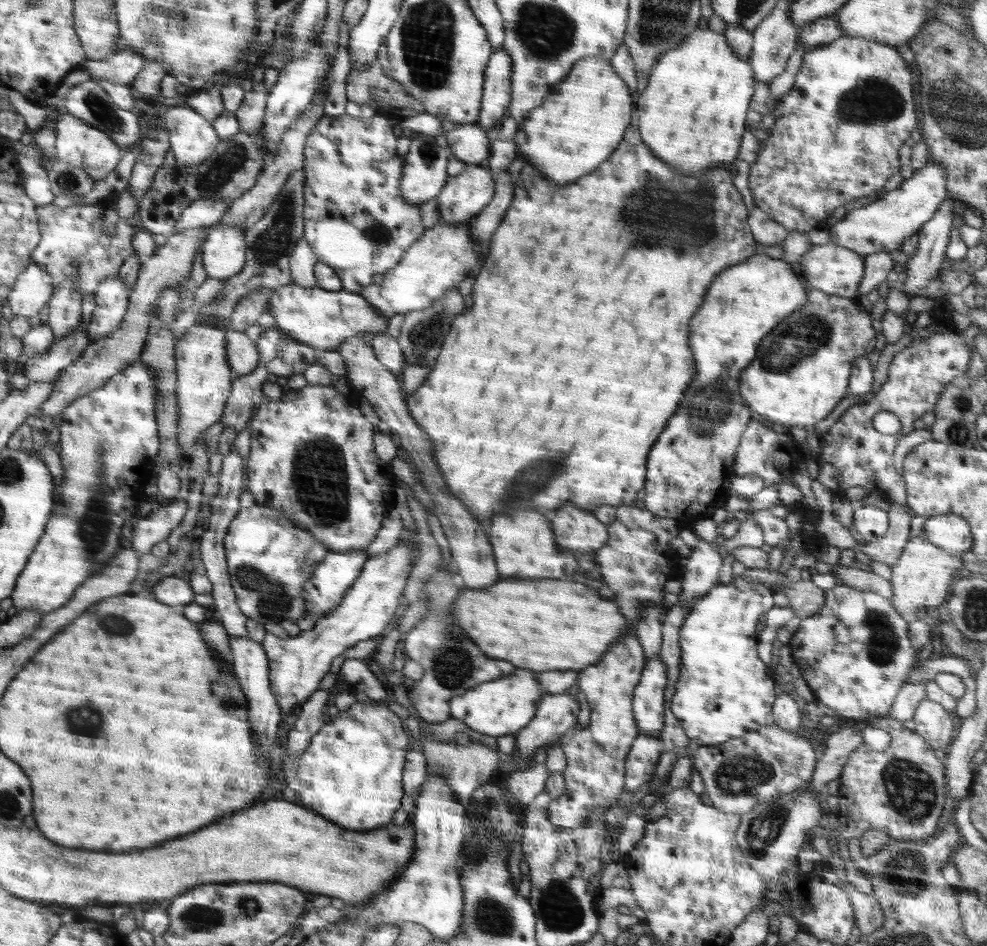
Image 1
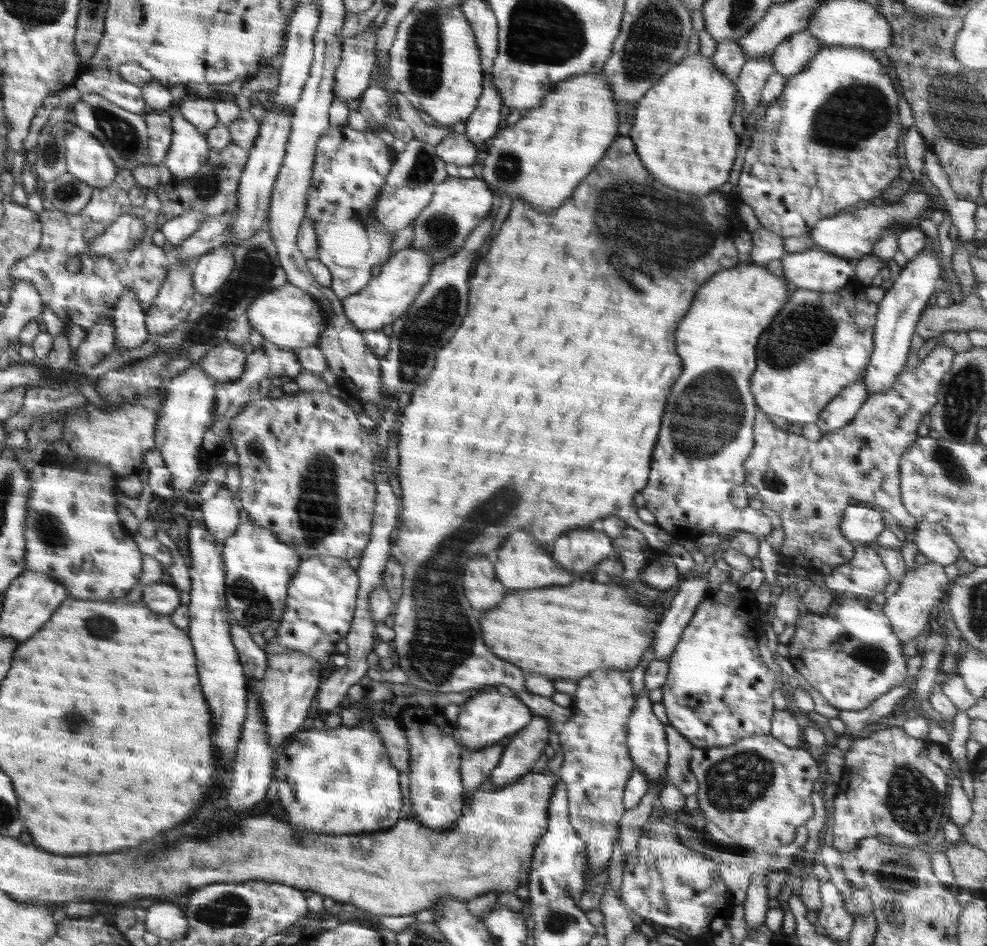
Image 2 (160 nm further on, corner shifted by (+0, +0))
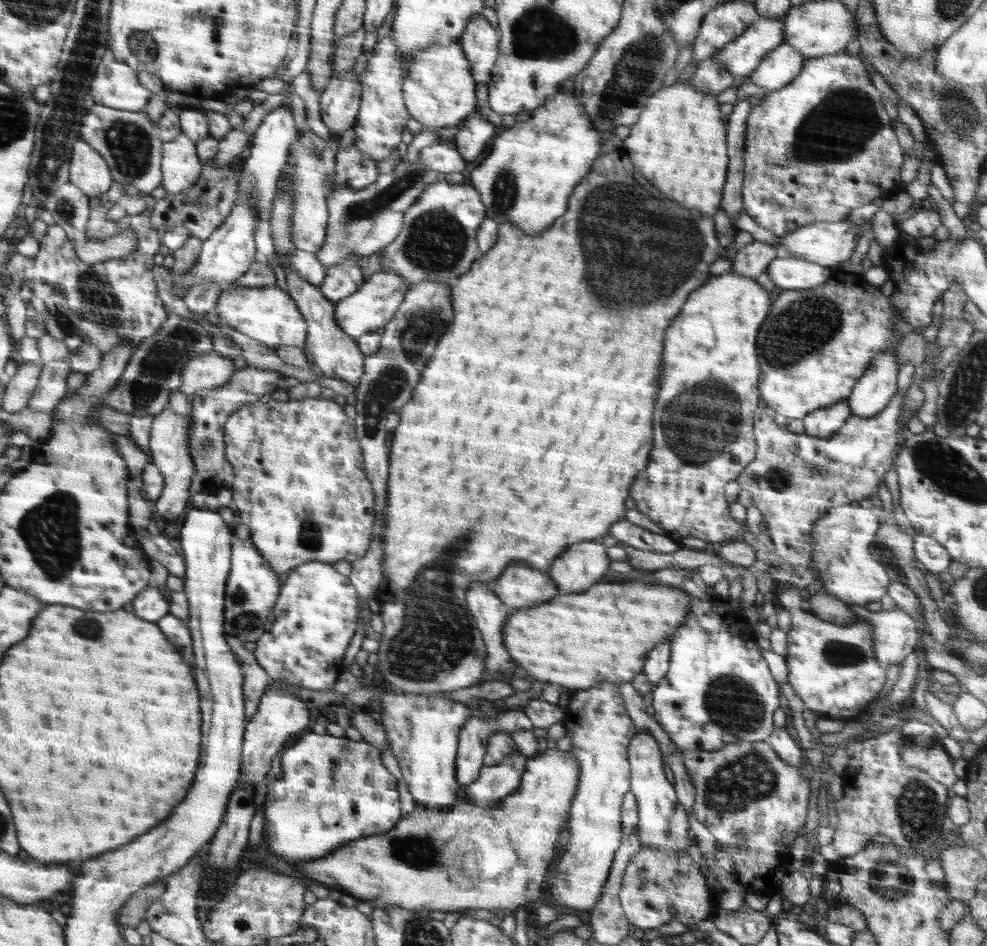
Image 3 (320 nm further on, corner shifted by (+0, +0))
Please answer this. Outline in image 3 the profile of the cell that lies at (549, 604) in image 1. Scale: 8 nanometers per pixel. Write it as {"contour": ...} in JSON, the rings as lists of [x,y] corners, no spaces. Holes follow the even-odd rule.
{"contour":[[[644,580],[632,582],[626,594],[612,594],[608,592],[608,584],[600,582],[596,586],[590,586],[588,592],[582,594],[556,596],[552,602],[528,610],[514,610],[503,628],[503,643],[516,666],[529,679],[552,682],[563,688],[576,688],[578,691],[594,689],[602,680],[620,686],[630,683],[640,675],[646,654],[656,644],[669,640],[668,636],[675,634],[678,627],[684,624],[692,601],[693,597],[681,586],[672,588],[658,581],[654,584],[648,584]]]}

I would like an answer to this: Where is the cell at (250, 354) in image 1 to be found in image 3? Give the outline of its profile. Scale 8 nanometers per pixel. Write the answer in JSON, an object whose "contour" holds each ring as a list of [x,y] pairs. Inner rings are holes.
{"contour":[[[210,351],[195,356],[184,365],[179,389],[192,397],[198,390],[212,390],[222,386],[232,374],[233,360]]]}

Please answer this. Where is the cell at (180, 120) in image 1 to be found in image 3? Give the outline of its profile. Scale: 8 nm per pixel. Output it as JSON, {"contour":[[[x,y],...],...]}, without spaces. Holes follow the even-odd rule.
{"contour":[[[180,133],[174,140],[163,145],[162,184],[168,194],[179,194],[190,189],[202,176],[203,162],[199,159],[198,146],[186,134]]]}

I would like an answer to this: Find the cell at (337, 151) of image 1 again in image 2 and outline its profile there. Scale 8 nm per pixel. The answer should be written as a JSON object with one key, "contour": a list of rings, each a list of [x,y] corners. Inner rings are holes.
{"contour":[[[348,124],[340,128],[329,126],[317,142],[312,178],[308,187],[304,217],[312,222],[314,234],[318,238],[319,257],[317,259],[332,272],[329,287],[341,299],[360,293],[372,280],[372,267],[382,267],[391,260],[390,245],[393,237],[396,236],[386,231],[384,227],[380,227],[374,212],[376,199],[380,198],[382,188],[386,184],[386,177],[393,165],[390,148],[378,136],[374,136],[374,133],[376,132],[358,132],[348,127]]]}

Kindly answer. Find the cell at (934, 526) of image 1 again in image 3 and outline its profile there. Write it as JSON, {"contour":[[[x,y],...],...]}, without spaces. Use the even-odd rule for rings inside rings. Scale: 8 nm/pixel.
{"contour":[[[927,534],[914,535],[913,551],[915,558],[922,562],[923,567],[935,574],[946,571],[953,561],[951,554]]]}

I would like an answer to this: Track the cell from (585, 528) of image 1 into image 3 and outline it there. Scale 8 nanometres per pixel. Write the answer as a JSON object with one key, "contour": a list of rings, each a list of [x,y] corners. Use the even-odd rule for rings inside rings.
{"contour":[[[601,539],[572,542],[549,567],[551,579],[560,594],[584,592],[604,574],[610,574],[611,560]]]}

